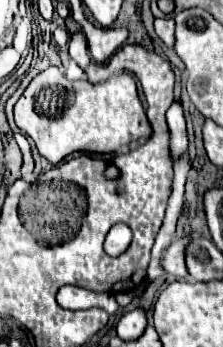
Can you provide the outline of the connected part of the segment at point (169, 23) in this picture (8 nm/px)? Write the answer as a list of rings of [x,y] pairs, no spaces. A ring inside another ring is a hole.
[[[166,16],[166,18],[158,18],[156,22],[154,22],[154,28],[156,28],[156,34],[160,36],[160,40],[168,46],[168,48],[172,48],[174,46],[175,38],[175,21],[172,16]]]

